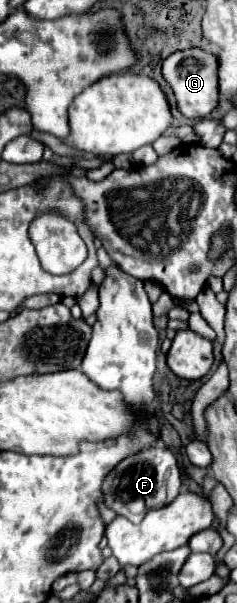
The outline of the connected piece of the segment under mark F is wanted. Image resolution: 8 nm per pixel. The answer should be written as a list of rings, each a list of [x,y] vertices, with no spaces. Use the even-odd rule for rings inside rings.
[[[161,446],[141,450],[139,454],[125,458],[103,482],[105,506],[131,522],[141,522],[149,510],[161,508],[177,498],[181,492],[181,476],[175,456]]]

